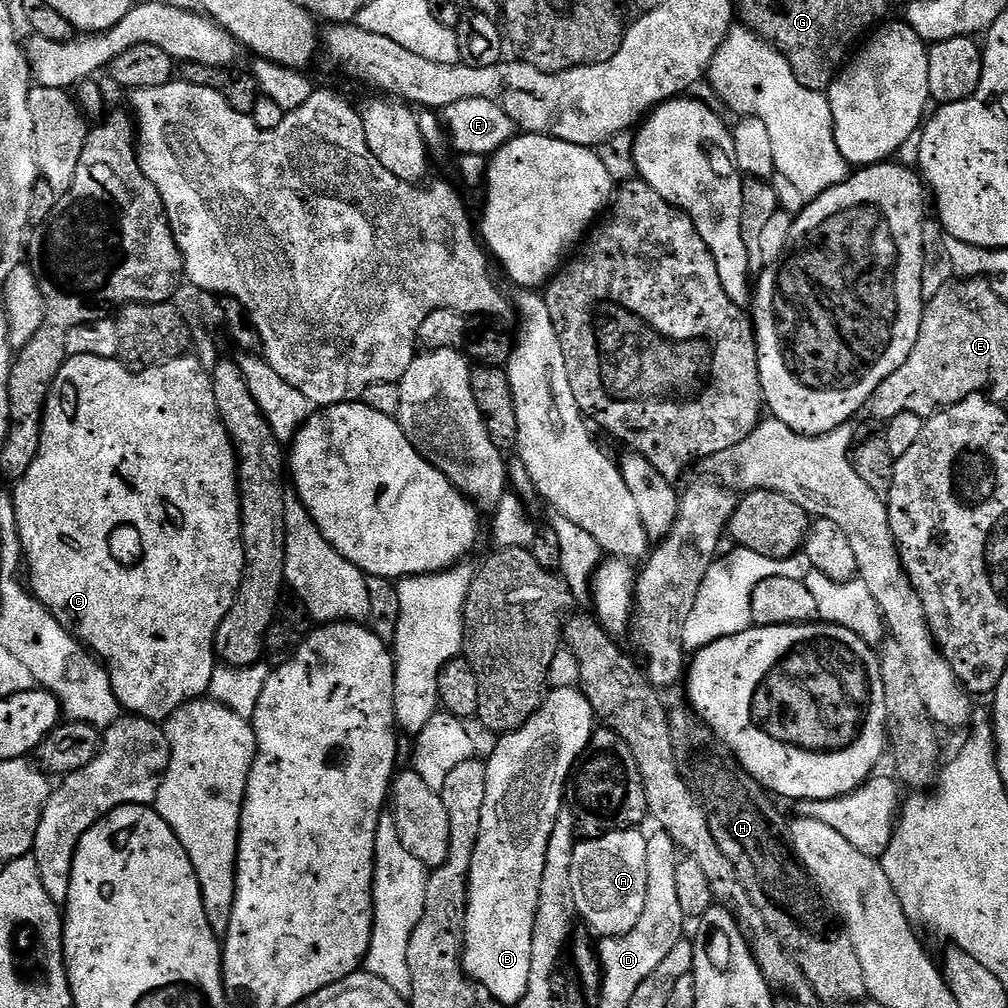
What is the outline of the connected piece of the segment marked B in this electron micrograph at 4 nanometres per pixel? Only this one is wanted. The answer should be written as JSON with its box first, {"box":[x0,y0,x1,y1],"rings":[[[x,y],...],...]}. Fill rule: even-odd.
{"box":[464,687,594,1006],"rings":[[[579,687],[554,688],[544,698],[544,705],[530,717],[518,730],[503,733],[496,744],[496,749],[486,756],[486,802],[482,806],[482,826],[478,834],[478,846],[474,846],[474,862],[470,862],[468,875],[468,909],[464,919],[464,973],[473,984],[483,991],[489,992],[492,999],[502,1006],[514,1006],[522,1002],[526,994],[526,986],[530,980],[530,942],[534,938],[534,918],[538,910],[538,894],[542,890],[542,870],[546,866],[546,846],[550,846],[550,834],[554,830],[554,822],[560,816],[566,804],[566,785],[572,769],[580,755],[587,750],[592,741],[594,717],[590,702],[580,691]]]}

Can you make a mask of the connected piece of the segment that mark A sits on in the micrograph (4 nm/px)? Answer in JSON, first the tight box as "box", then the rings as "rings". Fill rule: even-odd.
{"box":[570,830,648,937],"rings":[[[625,830],[623,832],[608,832],[604,836],[595,838],[584,838],[579,841],[574,850],[574,866],[570,866],[570,886],[574,886],[574,906],[576,907],[576,915],[581,921],[585,920],[594,931],[597,937],[605,936],[624,936],[630,930],[634,930],[634,926],[638,922],[638,918],[642,918],[642,910],[646,906],[646,886],[648,885],[648,875],[646,874],[646,846],[648,845],[648,836],[640,833],[640,830]]]}

